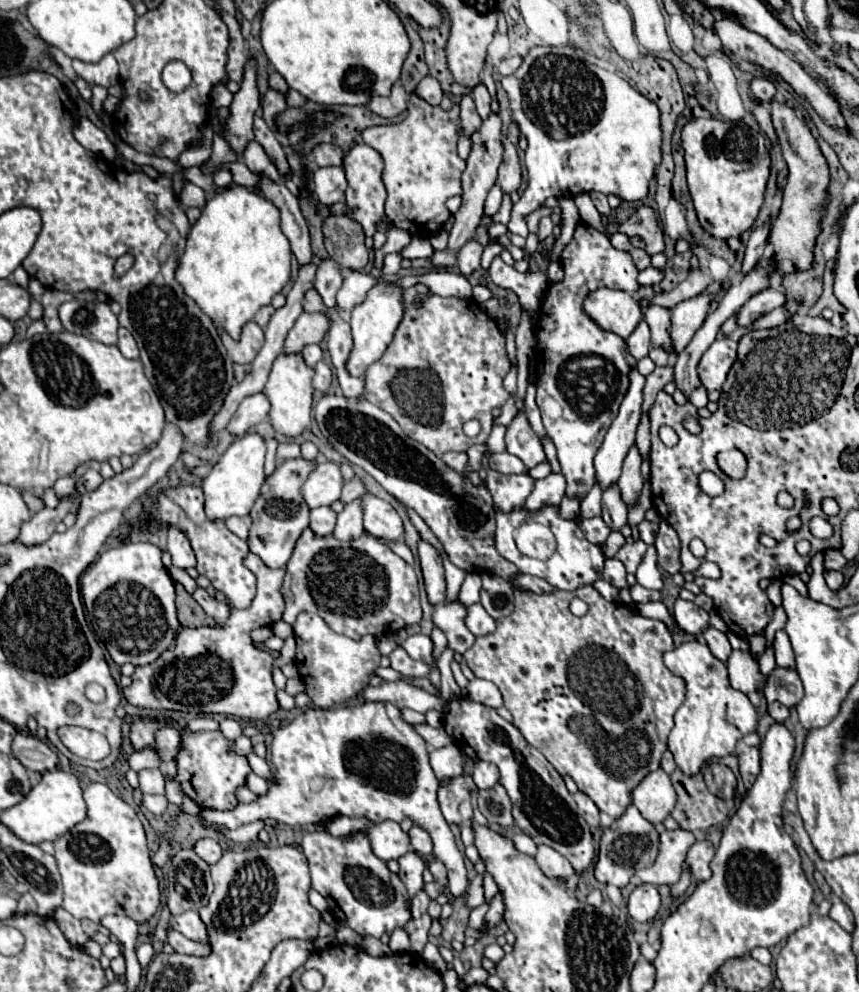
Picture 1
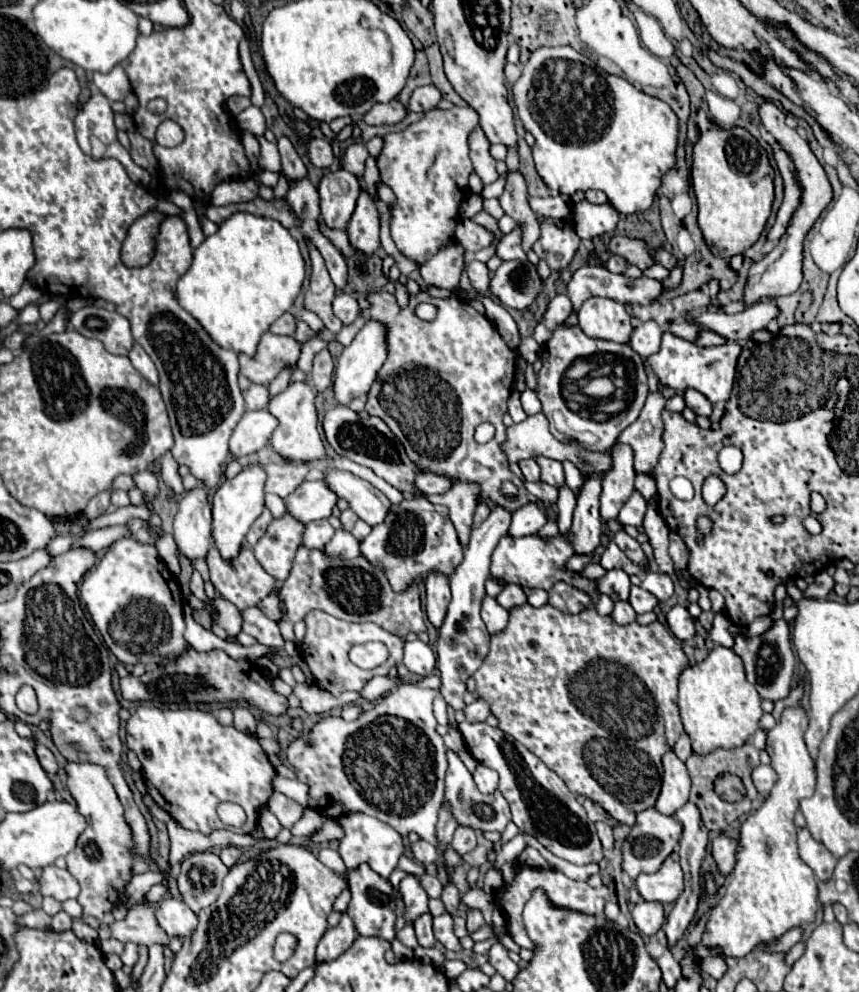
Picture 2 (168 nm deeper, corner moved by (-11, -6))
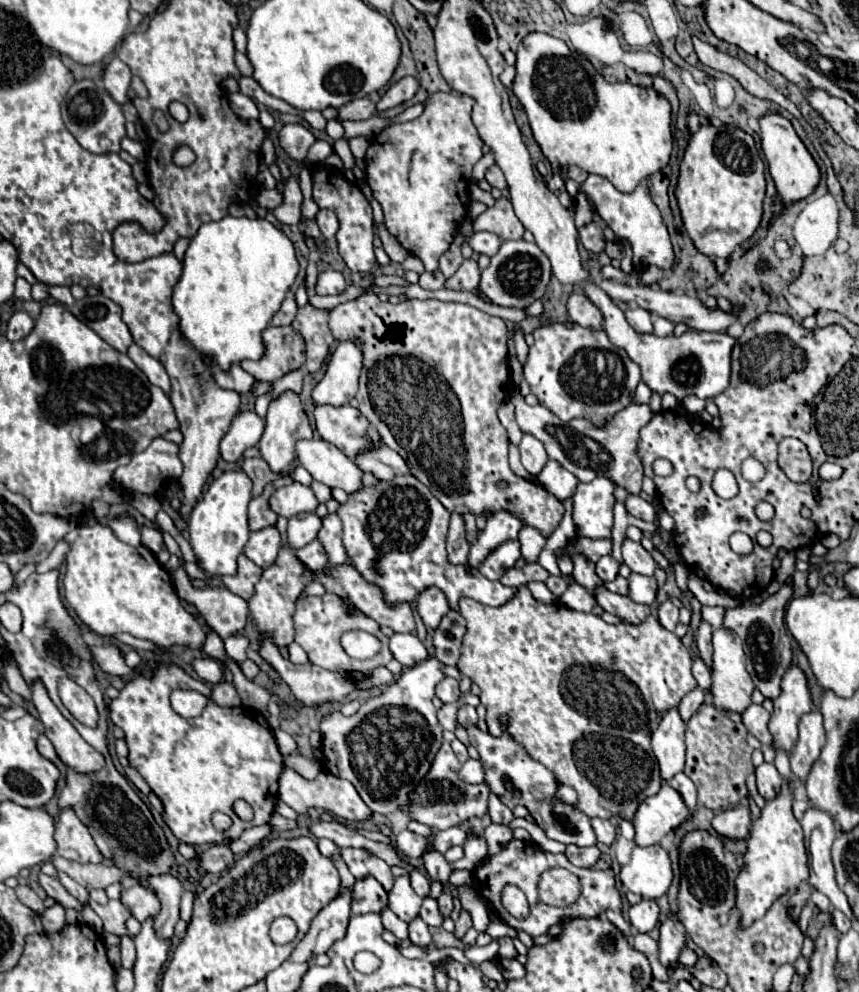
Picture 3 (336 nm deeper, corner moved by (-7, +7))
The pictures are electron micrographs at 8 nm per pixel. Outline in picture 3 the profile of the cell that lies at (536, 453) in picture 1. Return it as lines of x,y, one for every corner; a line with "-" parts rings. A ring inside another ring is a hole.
555,460
547,462
547,466
537,476
537,480
547,492
551,492
561,502
571,498
575,494
577,484
579,484
577,476
573,476
569,470
561,468
561,464
557,464

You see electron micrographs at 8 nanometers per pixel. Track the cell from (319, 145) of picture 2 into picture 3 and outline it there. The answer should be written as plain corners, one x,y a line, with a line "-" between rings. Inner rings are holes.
285,124
279,132
279,146
285,150
285,154
297,162
301,162
307,156
309,146
315,142
315,136
303,128
301,124

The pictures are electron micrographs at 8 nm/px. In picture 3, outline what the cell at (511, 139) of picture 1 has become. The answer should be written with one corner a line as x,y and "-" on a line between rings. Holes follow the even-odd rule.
499,198
493,208
487,208
481,216
477,216
473,220
473,228
475,232
487,230
491,234
497,234
501,240
519,240
525,232
507,198

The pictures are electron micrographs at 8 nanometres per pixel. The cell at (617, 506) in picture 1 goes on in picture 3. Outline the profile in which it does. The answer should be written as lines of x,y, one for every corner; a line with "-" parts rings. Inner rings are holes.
625,538
625,544
623,544
623,560
631,568
631,572
637,572
643,576
653,576
657,568
653,556
639,542
633,542
629,538

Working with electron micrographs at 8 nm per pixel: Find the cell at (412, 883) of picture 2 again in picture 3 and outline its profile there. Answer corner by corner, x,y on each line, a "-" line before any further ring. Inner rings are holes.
409,876
395,878
395,886
389,892
389,908
407,924
419,916
423,898
417,896
409,884

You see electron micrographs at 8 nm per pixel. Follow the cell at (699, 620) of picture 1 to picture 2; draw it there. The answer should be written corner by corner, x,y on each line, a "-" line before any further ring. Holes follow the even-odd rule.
675,605
671,607
671,611
667,613
667,623
669,623
669,629
673,631
673,635
681,641
685,639
693,639
695,637
695,621
693,617
689,615
689,611
681,605

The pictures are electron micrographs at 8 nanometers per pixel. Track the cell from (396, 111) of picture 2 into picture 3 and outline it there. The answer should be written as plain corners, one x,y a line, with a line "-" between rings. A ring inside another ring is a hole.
359,98
353,100
349,104
343,104
341,108
337,108
337,120
345,122
345,120
367,120
375,114
375,104
369,98

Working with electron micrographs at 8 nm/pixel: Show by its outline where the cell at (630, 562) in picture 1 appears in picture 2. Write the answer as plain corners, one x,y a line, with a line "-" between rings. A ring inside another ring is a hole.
613,541
605,549
605,553
601,557
601,565
605,569
617,569
617,567
621,567
627,575
645,575
649,571
647,565
635,565

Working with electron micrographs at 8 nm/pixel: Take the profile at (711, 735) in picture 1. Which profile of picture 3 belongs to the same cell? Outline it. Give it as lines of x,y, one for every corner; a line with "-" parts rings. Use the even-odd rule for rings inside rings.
717,628
713,630
713,686
711,686
711,698
715,708
719,710
733,710
743,712
751,704
753,694
753,682
749,680
749,674
745,670
745,652
741,646
741,638
729,630
729,628

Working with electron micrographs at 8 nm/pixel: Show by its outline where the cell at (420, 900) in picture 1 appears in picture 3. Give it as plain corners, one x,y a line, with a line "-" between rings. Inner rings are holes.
417,918
409,924
409,940
415,944
415,946
429,946
431,944
431,934
429,934
429,928
427,924

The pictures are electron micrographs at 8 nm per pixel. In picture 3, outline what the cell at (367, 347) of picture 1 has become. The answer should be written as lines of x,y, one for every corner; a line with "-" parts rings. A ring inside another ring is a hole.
339,342
337,350
331,354
329,366
321,382
313,388
311,396
317,406
345,406
355,398
359,388
361,372
361,350
353,342

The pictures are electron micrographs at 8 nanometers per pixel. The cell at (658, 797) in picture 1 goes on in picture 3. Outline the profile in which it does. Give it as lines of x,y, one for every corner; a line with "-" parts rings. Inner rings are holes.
679,708
665,712
659,728
651,736
651,748
661,768
661,778
669,780
685,766
685,722

